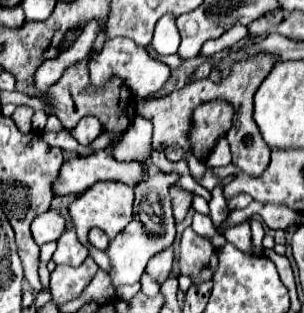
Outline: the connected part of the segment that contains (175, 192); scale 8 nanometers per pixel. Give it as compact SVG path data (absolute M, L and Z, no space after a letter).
M175 184L175 186L171 188L171 200L173 200L175 220L181 222L181 220L185 218L187 210L189 210L191 204L193 204L193 196L191 196L191 192L187 192L187 190L183 190L179 184Z

